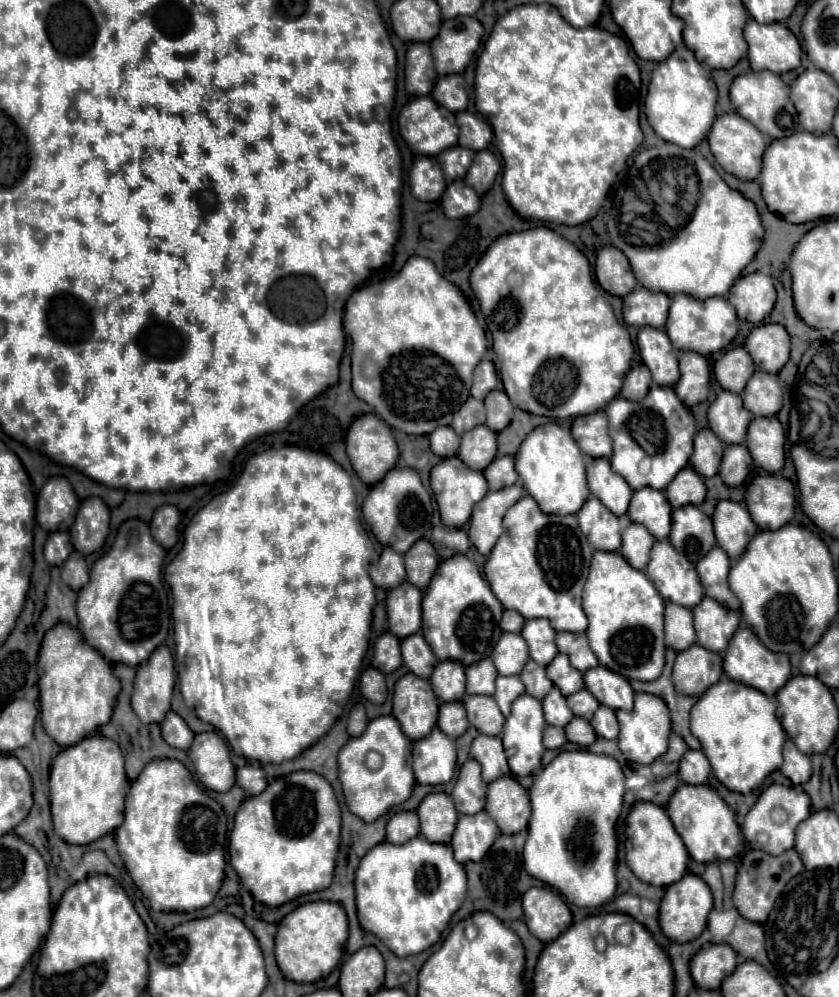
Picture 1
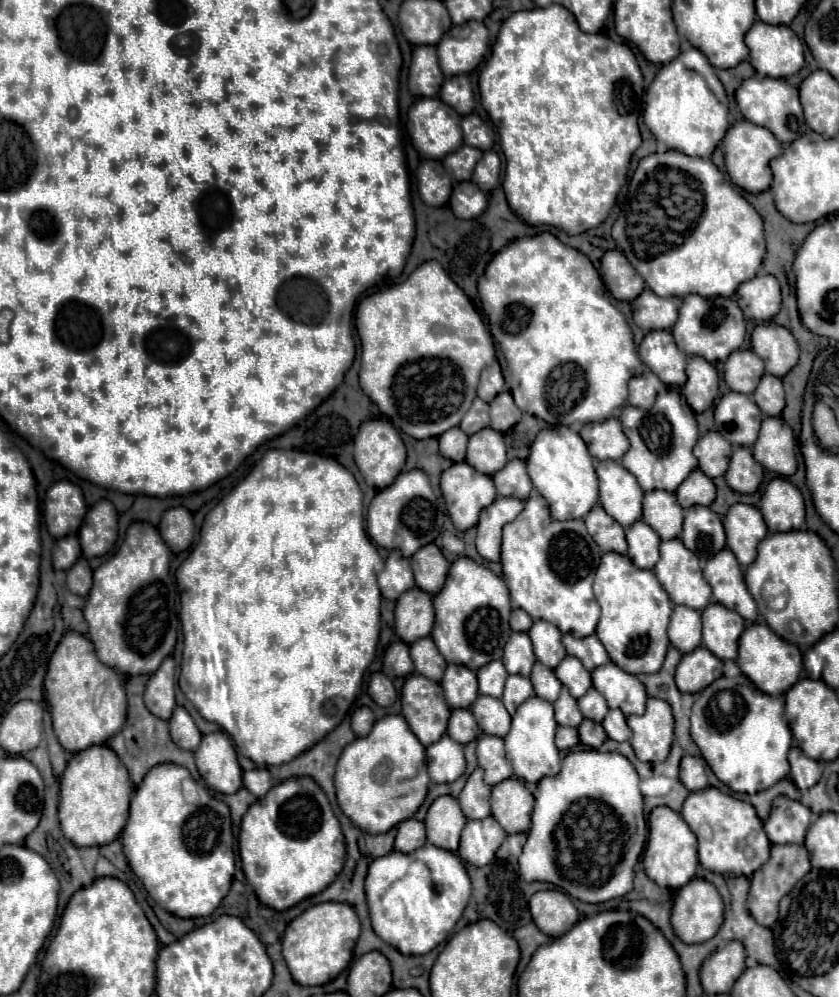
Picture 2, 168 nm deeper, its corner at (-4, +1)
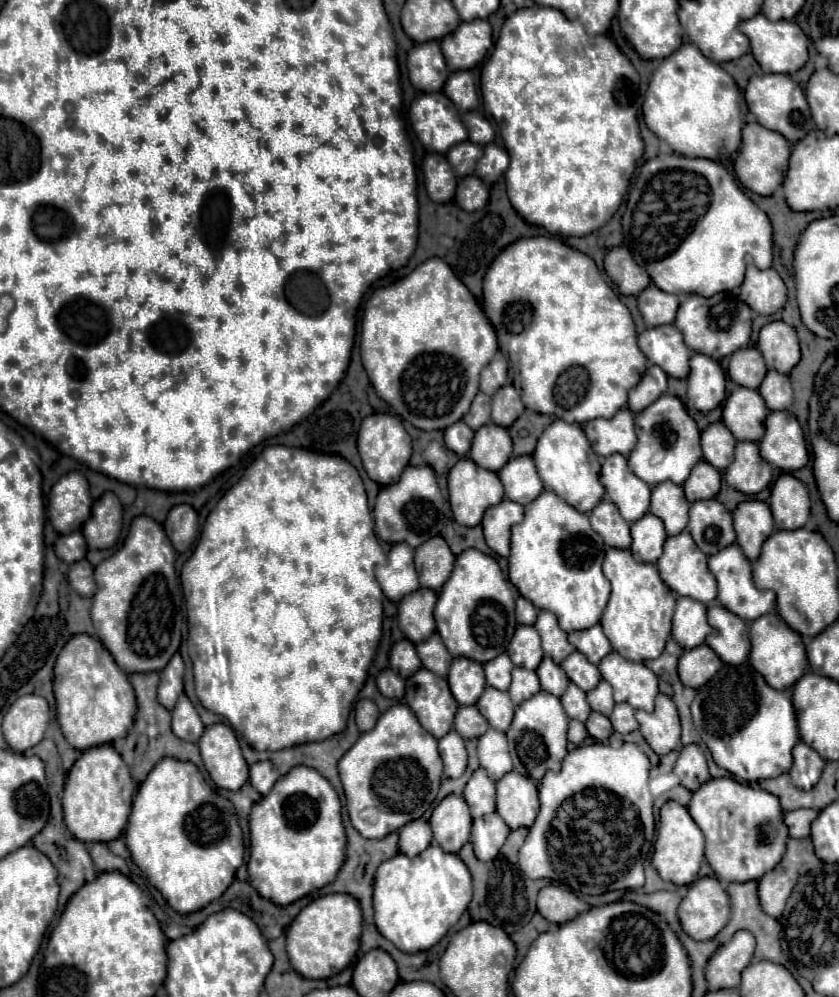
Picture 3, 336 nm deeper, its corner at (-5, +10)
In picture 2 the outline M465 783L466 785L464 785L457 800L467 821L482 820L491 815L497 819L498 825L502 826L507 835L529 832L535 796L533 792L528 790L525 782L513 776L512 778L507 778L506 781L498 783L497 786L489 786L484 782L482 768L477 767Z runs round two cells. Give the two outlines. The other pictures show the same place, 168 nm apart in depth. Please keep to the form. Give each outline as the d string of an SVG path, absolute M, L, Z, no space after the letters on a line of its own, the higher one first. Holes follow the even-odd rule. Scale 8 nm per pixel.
M477 767L465 782L457 800L462 813L469 820L482 820L491 815L492 787L484 782L482 768Z
M518 777L492 787L491 816L507 835L529 832L535 796Z

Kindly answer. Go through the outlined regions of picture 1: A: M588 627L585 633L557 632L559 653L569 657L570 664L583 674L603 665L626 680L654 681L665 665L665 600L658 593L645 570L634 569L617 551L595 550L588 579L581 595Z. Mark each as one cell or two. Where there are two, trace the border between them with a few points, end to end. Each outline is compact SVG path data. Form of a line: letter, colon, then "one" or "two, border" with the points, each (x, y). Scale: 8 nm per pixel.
A: two, border (585, 633), (588, 646), (599, 663)

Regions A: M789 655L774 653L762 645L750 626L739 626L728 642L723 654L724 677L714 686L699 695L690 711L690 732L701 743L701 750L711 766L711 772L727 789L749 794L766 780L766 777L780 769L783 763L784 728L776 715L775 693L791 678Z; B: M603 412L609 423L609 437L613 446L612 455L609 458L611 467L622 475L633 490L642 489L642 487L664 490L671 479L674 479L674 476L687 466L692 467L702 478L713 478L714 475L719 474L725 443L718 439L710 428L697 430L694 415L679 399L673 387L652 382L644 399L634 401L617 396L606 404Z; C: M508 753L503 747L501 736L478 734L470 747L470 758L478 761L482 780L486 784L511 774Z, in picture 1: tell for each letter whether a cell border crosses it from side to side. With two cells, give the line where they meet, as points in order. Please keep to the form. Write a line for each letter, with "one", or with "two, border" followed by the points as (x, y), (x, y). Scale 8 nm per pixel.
A: two, border (724, 677), (726, 676), (757, 688), (773, 698)
B: two, border (697, 430), (692, 439), (692, 451), (688, 459), (689, 465)
C: one

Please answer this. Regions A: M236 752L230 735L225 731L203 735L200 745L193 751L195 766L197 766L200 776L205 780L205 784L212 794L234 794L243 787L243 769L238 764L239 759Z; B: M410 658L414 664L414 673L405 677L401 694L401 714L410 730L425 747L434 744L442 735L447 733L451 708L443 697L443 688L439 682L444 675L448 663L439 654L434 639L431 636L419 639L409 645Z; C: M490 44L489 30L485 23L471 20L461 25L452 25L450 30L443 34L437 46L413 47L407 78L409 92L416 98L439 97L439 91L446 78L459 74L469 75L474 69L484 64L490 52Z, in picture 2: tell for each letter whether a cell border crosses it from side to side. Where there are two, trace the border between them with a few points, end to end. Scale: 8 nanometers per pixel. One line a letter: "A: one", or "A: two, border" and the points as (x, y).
A: one
B: two, border (414, 672), (426, 677), (438, 682)
C: two, border (437, 46), (436, 55), (438, 63), (446, 77)

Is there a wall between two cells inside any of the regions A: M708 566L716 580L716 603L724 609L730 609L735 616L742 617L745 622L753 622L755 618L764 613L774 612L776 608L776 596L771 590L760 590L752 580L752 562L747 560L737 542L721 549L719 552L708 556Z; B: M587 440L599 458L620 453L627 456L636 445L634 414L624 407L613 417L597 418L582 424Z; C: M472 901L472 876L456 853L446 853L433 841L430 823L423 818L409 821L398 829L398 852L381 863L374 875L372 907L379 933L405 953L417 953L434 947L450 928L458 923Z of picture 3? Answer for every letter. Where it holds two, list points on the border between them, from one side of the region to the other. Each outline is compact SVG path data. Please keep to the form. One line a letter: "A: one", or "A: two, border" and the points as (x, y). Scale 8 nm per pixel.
A: one
B: one
C: two, border (433, 841), (414, 856), (398, 852)

